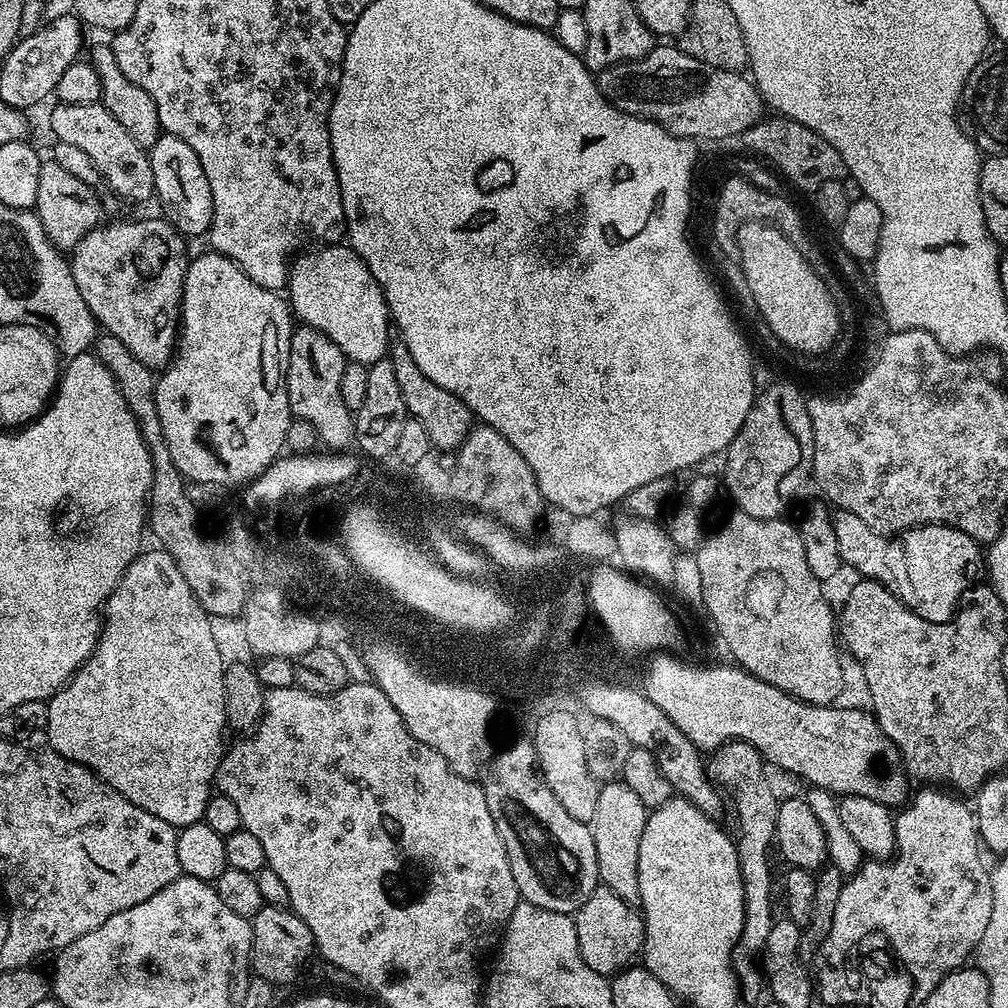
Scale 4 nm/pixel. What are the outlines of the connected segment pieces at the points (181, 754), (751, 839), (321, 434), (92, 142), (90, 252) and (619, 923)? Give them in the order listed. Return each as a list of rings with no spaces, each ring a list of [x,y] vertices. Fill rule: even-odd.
[[[163,550],[156,552],[141,551],[136,559],[130,562],[128,569],[122,574],[118,586],[110,594],[110,598],[104,602],[102,609],[102,627],[100,629],[100,641],[90,658],[68,679],[63,688],[59,688],[52,694],[52,699],[47,701],[48,726],[46,729],[47,747],[52,748],[58,754],[62,754],[67,760],[78,762],[83,768],[95,772],[100,779],[104,780],[118,790],[134,806],[142,806],[146,814],[154,814],[154,818],[162,818],[162,822],[171,824],[179,830],[199,824],[204,819],[206,802],[214,795],[216,771],[226,751],[224,744],[224,732],[226,733],[226,706],[224,705],[224,670],[226,663],[219,657],[217,643],[210,630],[209,615],[204,606],[196,601],[195,594],[190,586],[186,586],[186,578],[182,578],[182,570],[170,558],[170,554]]]
[[[733,740],[720,745],[707,757],[706,767],[708,778],[722,793],[723,799],[732,803],[736,811],[736,832],[734,831],[734,843],[738,854],[738,866],[742,874],[742,894],[744,895],[744,921],[742,922],[742,934],[732,951],[732,968],[736,971],[739,981],[740,995],[745,1005],[752,1004],[763,993],[766,981],[762,975],[762,968],[758,961],[761,959],[766,938],[770,935],[774,923],[772,916],[772,864],[768,861],[768,851],[773,851],[776,838],[776,814],[773,811],[772,796],[769,795],[768,785],[764,782],[764,776],[760,772],[760,751],[754,746],[744,744],[740,740]]]
[[[300,326],[295,329],[290,338],[290,354],[288,355],[288,369],[286,370],[286,386],[288,387],[288,405],[292,411],[293,417],[297,420],[305,420],[314,426],[319,443],[328,450],[344,450],[347,444],[351,445],[354,440],[354,416],[349,412],[346,402],[342,402],[342,370],[346,363],[346,357],[342,350],[338,350],[338,346],[334,342],[330,342],[330,338],[326,334],[322,334],[318,328],[309,328],[307,326]]]
[[[57,103],[48,124],[52,127],[55,139],[61,144],[78,146],[84,151],[90,162],[94,162],[99,179],[105,180],[124,200],[152,200],[156,187],[154,186],[154,170],[150,170],[148,152],[126,131],[122,122],[104,108],[103,103],[90,106],[70,106]]]
[[[167,219],[116,220],[89,230],[70,252],[78,294],[90,306],[97,325],[118,338],[138,362],[153,370],[169,367],[176,351],[180,326],[180,299],[190,255],[181,236]]]
[[[598,886],[590,898],[574,913],[578,950],[599,976],[611,978],[629,967],[641,955],[644,946],[644,917],[633,905],[627,904],[614,890]]]

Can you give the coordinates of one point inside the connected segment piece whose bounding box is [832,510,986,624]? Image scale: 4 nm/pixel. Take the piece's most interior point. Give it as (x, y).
(928, 567)

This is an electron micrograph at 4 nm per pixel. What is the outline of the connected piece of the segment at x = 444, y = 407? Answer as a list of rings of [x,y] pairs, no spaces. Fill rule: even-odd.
[[[393,340],[393,344],[392,341],[390,344],[390,359],[394,366],[394,375],[398,378],[398,387],[402,390],[402,402],[406,402],[408,407],[409,417],[426,426],[426,434],[430,434],[433,449],[440,451],[441,448],[448,454],[455,453],[468,437],[468,431],[474,427],[472,411],[466,406],[466,402],[450,394],[450,390],[442,390],[438,382],[430,382],[430,378],[426,378],[426,374],[418,370],[418,362],[410,358],[410,350],[404,340]]]

